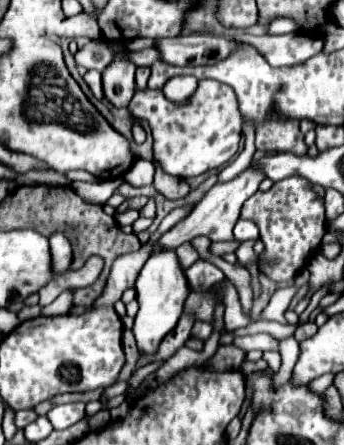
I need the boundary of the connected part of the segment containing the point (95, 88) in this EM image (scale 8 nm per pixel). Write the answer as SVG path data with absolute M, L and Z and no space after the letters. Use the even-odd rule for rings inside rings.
M87 72L87 74L83 76L83 80L89 84L93 96L95 96L97 100L101 100L101 98L103 98L103 90L101 90L101 74L99 74L99 72Z

